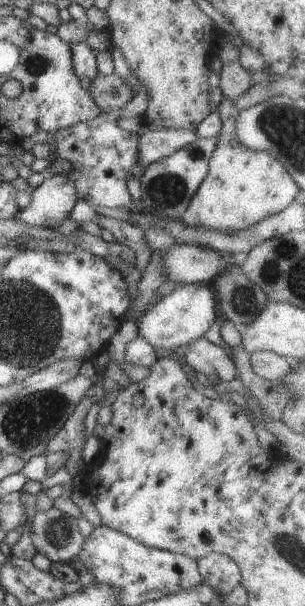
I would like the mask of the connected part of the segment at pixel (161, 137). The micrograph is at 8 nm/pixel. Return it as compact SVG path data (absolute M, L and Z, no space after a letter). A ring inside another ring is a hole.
M145 128L138 139L137 165L149 165L161 158L174 154L179 148L195 141L197 134L186 129L154 129Z

